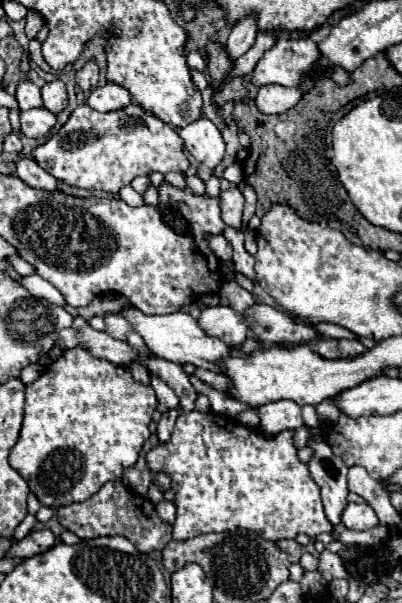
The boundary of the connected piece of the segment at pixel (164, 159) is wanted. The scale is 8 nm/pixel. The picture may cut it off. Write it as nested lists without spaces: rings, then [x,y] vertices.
[[[80,104],[48,142],[32,150],[30,158],[68,186],[100,190],[112,196],[118,196],[136,176],[150,176],[154,172],[186,174],[190,168],[182,138],[166,122],[138,104],[128,104],[126,108],[104,114],[92,110],[88,104]]]

